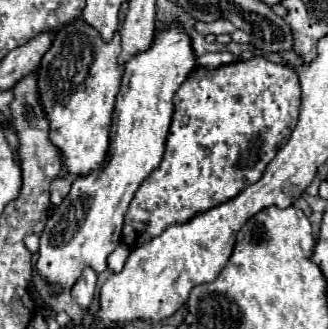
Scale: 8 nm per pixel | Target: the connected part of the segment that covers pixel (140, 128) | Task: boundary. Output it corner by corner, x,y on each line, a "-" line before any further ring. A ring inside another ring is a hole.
177,29
157,31
151,49
125,63
113,111
107,159
99,171
73,181
69,195
47,219
41,233
39,259
35,267
39,277
49,285
57,285
61,291
71,291
83,269
91,267
97,275
107,269
107,257
121,243
123,217
137,187
149,171
159,167
163,159
173,115
173,95
193,67
195,55
191,39

